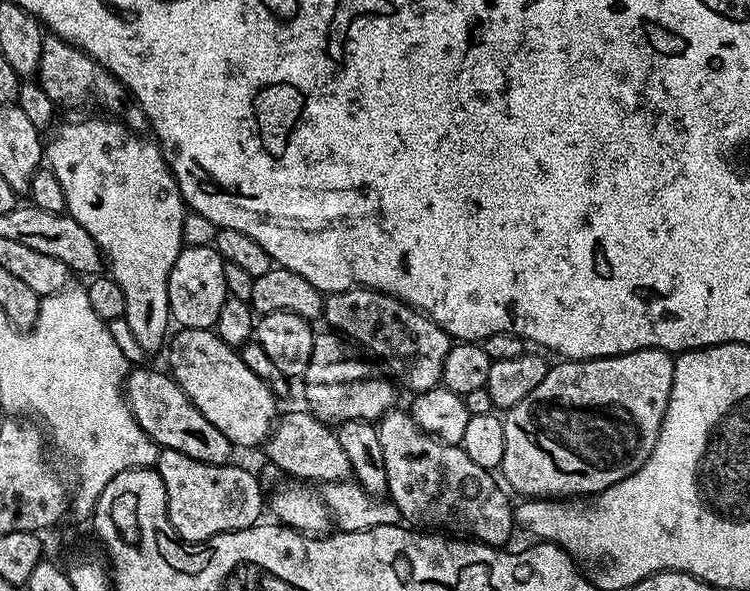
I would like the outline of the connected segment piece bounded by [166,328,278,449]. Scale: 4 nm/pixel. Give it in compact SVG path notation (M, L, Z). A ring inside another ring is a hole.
M180 328L167 345L168 364L172 379L182 386L182 390L226 434L228 441L237 449L259 449L272 432L277 419L277 397L250 371L250 366L242 362L239 351L231 348L222 338L218 338L211 328Z

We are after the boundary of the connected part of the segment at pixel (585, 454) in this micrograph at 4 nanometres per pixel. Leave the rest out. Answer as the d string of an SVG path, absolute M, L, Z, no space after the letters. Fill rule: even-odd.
M643 348L637 352L627 352L621 356L599 356L596 360L564 360L553 363L549 367L546 378L518 402L518 406L507 409L503 413L504 433L506 434L506 447L502 454L498 472L503 483L513 493L521 492L524 498L584 498L587 492L599 494L606 491L610 486L622 482L630 474L634 474L650 458L654 450L654 442L658 442L660 427L666 414L666 406L670 402L670 386L674 382L674 366L676 365L673 353L664 352L660 348Z

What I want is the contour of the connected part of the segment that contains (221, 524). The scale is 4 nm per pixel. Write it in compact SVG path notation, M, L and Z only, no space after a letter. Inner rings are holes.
M161 448L154 467L166 486L166 506L172 529L187 543L198 544L223 532L250 528L266 512L266 492L264 496L261 477L239 468L236 462L207 464L178 450Z

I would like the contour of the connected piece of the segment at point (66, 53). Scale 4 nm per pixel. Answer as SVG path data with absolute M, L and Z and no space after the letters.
M48 34L44 37L38 82L42 90L46 90L53 104L61 109L84 108L87 104L93 104L94 107L101 108L104 111L101 113L104 114L116 114L112 112L121 111L119 119L124 127L132 132L144 134L149 131L148 119L140 107L124 108L124 103L129 103L130 97L120 80L114 74L107 72L90 54L66 43L60 36Z

